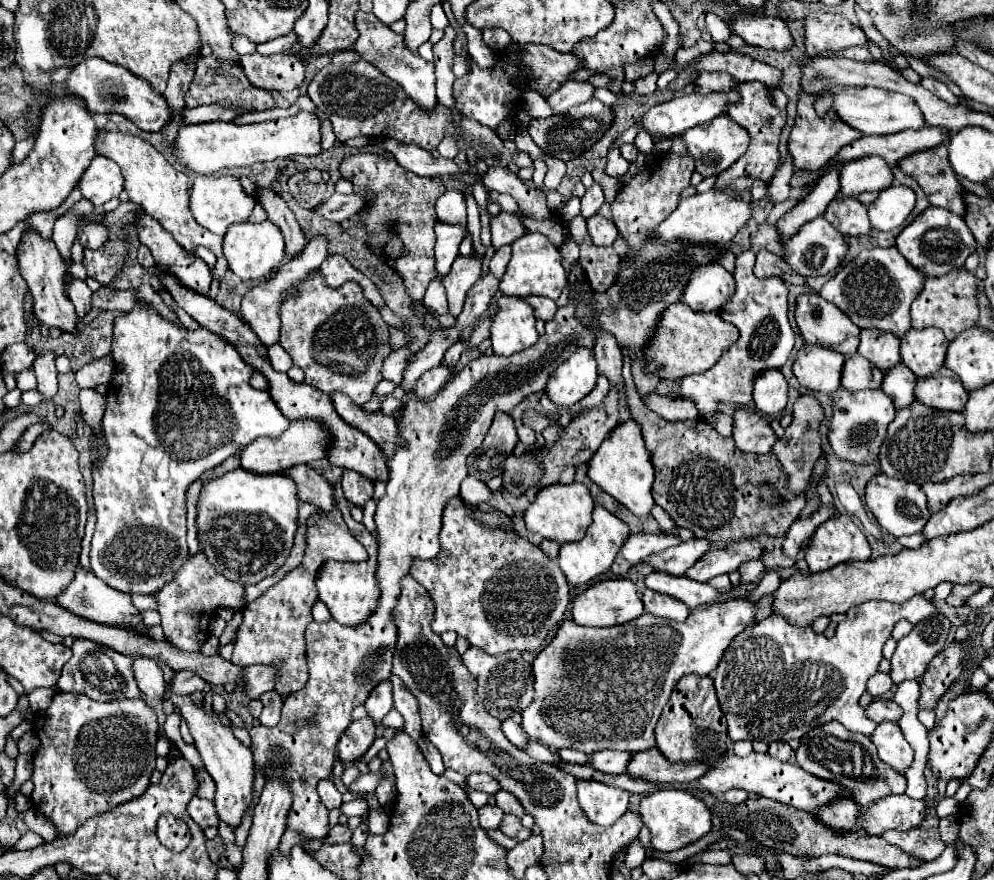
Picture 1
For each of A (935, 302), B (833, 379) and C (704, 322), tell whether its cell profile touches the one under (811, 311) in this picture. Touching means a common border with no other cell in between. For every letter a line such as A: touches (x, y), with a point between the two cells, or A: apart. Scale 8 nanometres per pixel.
A: apart
B: touches (826, 347)
C: apart

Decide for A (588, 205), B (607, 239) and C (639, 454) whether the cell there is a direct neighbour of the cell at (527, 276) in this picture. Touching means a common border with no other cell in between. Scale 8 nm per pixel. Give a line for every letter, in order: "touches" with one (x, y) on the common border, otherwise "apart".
A: apart
B: apart
C: apart

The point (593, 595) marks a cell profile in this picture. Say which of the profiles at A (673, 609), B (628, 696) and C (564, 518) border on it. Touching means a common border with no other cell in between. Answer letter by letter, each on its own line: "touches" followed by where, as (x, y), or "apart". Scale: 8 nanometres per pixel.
A: touches (642, 604)
B: touches (607, 626)
C: apart

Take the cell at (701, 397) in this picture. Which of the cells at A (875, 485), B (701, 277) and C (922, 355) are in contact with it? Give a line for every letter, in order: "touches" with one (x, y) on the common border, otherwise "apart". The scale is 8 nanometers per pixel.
A: apart
B: touches (733, 294)
C: apart

